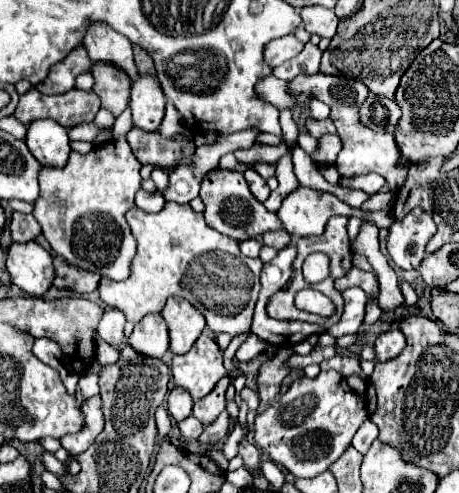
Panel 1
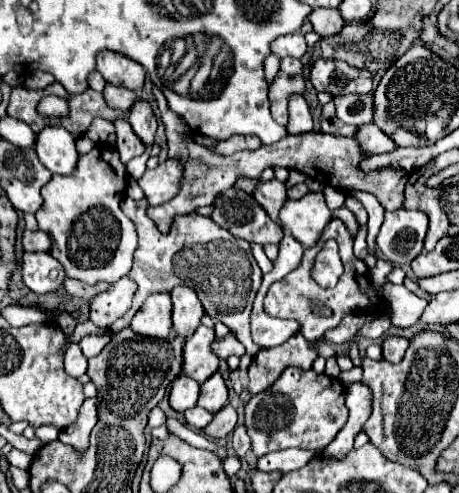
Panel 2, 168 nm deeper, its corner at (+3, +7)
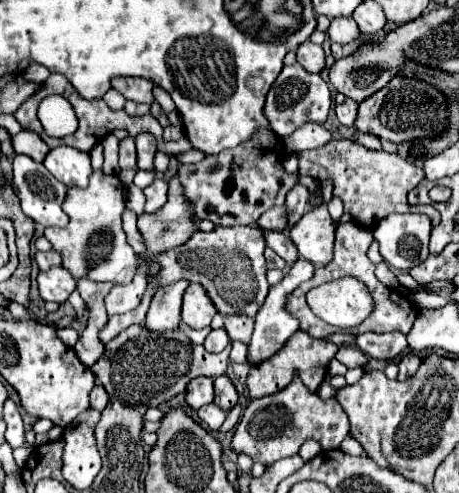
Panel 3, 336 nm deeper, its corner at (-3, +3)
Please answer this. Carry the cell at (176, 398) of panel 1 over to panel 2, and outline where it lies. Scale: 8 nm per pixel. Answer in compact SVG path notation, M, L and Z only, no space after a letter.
M180 375L174 383L172 383L172 391L170 391L170 405L176 411L184 411L196 405L200 395L200 383L192 381L190 377Z

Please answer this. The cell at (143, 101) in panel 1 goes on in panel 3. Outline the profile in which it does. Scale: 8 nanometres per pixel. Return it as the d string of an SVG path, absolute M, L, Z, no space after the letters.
M152 133L136 135L136 149L138 149L138 167L140 169L154 169L154 155L156 155L156 137Z

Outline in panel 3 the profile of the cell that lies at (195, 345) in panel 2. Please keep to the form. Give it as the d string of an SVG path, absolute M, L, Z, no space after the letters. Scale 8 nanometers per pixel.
M212 329L204 341L204 347L208 351L222 351L226 345L230 343L230 337L226 333L226 329Z

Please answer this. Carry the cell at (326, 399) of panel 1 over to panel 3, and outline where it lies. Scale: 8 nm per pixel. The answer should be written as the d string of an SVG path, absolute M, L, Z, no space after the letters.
M296 375L286 389L248 403L242 421L236 425L232 449L236 453L248 453L262 465L272 465L284 457L296 455L308 439L318 441L322 451L338 449L348 433L350 423L342 405L336 399L322 399L318 393L312 393Z

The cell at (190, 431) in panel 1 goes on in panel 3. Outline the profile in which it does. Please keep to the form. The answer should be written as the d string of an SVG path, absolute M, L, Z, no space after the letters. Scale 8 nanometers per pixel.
M214 403L204 405L202 409L198 409L198 419L200 419L200 423L202 423L206 429L210 429L210 431L218 431L220 425L224 423L224 417L226 417L226 413L224 413L222 409L218 409Z

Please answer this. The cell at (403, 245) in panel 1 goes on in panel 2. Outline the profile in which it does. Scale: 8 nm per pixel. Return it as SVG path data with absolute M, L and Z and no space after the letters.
M386 211L376 245L390 263L404 265L420 255L426 229L428 217L422 211Z

